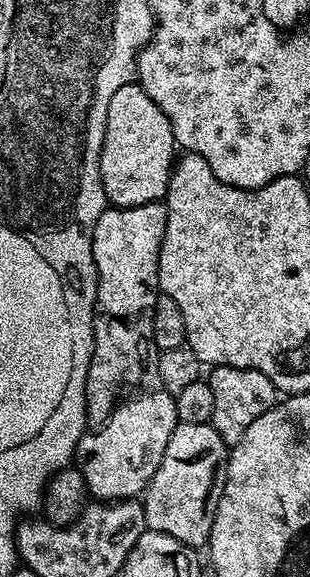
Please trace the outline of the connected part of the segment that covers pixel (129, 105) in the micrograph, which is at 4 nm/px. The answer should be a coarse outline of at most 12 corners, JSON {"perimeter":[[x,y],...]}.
{"perimeter":[[137,81],[116,89],[100,181],[116,207],[165,200],[172,125]]}

